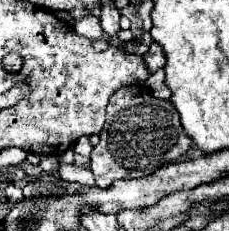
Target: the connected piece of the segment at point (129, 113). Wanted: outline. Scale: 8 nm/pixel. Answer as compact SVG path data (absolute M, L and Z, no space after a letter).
M122 87L108 103L108 119L102 129L100 143L92 149L90 171L96 177L100 189L112 187L118 179L140 179L154 173L158 167L178 161L192 141L182 131L178 111L172 103L152 97L152 93L142 87Z

